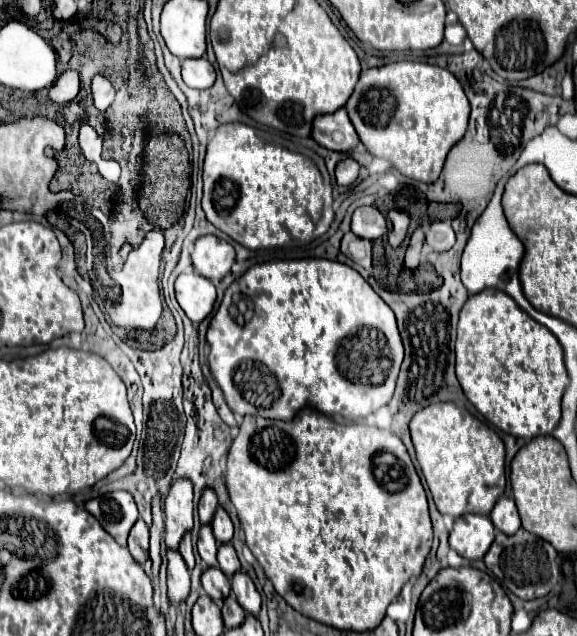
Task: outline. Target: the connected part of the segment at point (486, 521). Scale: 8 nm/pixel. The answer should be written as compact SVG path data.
M463 515L455 521L449 533L449 545L461 557L475 561L481 559L495 539L495 527L489 517Z

